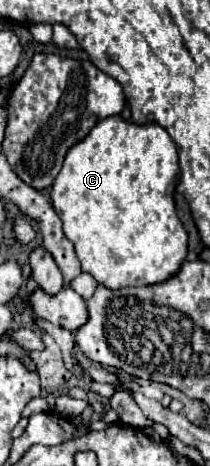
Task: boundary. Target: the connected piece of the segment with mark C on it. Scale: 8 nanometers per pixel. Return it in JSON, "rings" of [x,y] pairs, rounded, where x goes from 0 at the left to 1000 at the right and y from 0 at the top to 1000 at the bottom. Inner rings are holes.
{"rings":[[[571,249],[562,253],[505,253],[486,262],[467,262],[467,270],[448,270],[448,279],[371,309],[352,313],[352,322],[333,322],[333,330],[314,335],[314,348],[248,399],[248,438],[276,455],[276,464],[305,476],[305,502],[324,506],[324,515],[352,524],[362,545],[381,554],[390,567],[390,584],[419,584],[467,609],[524,618],[524,622],[571,622],[571,618],[619,618],[619,614],[724,614],[724,609],[762,609],[790,605],[800,597],[819,597],[829,588],[848,588],[848,579],[867,575],[876,558],[886,558],[886,494],[867,485],[867,476],[838,464],[838,446],[829,446],[829,399],[848,391],[848,322],[838,309],[819,305],[819,296],[790,288],[781,275],[743,270],[743,266],[705,266],[705,270],[638,270],[619,262],[590,262]]]}

